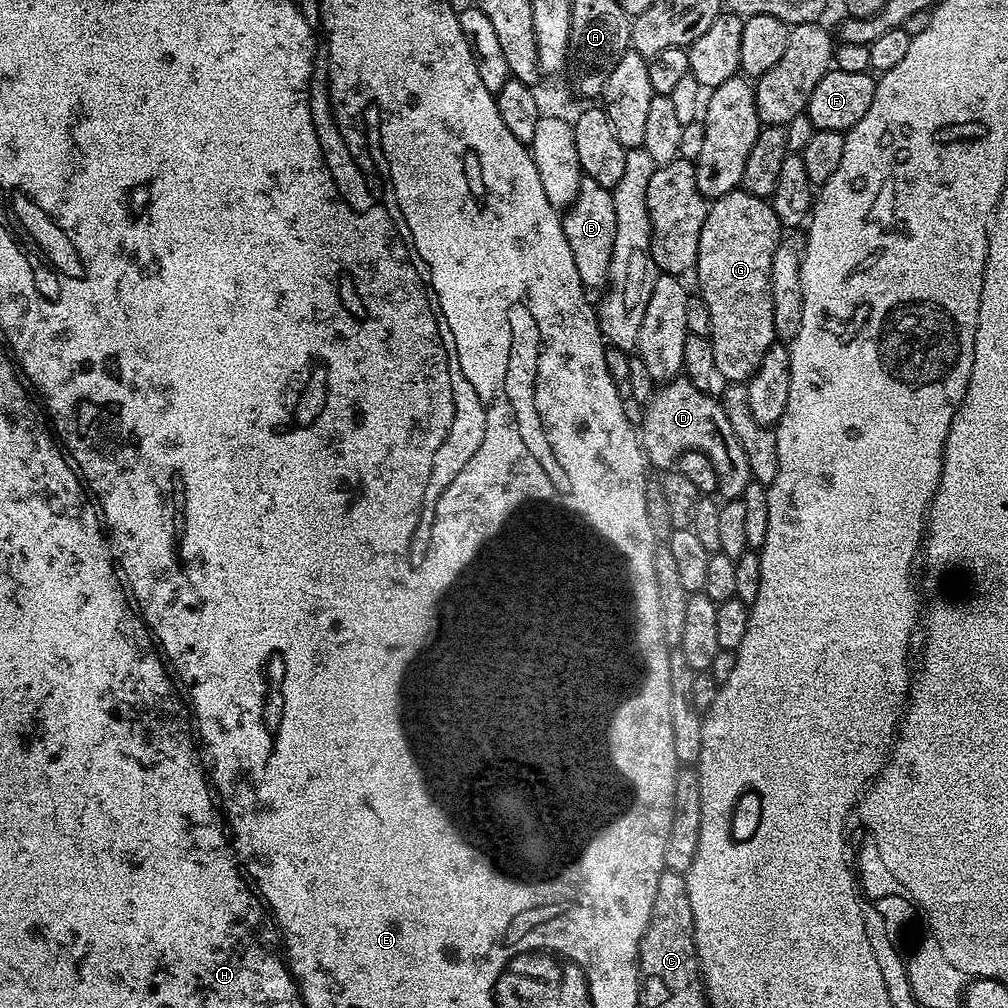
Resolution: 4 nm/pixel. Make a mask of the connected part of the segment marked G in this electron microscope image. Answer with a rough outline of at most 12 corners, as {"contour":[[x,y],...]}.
{"contour":[[765,197],[711,201],[694,277],[714,366],[746,382],[777,343]]}

